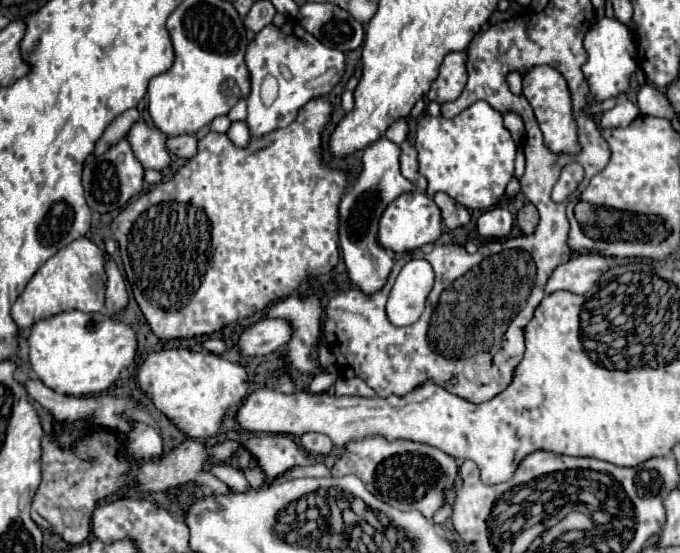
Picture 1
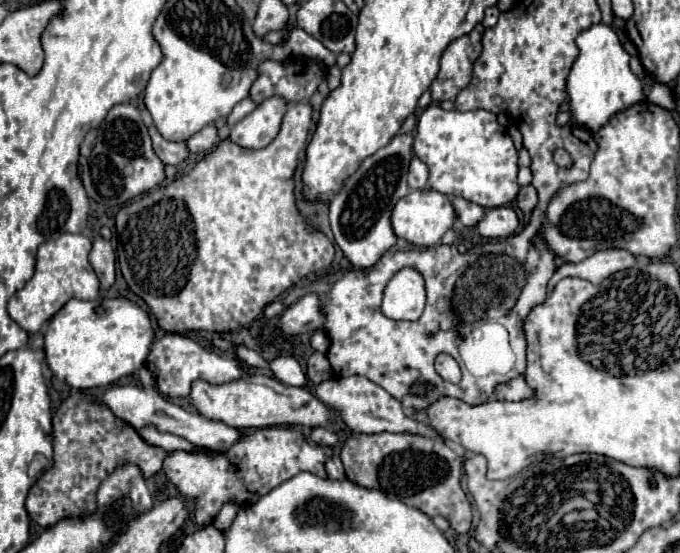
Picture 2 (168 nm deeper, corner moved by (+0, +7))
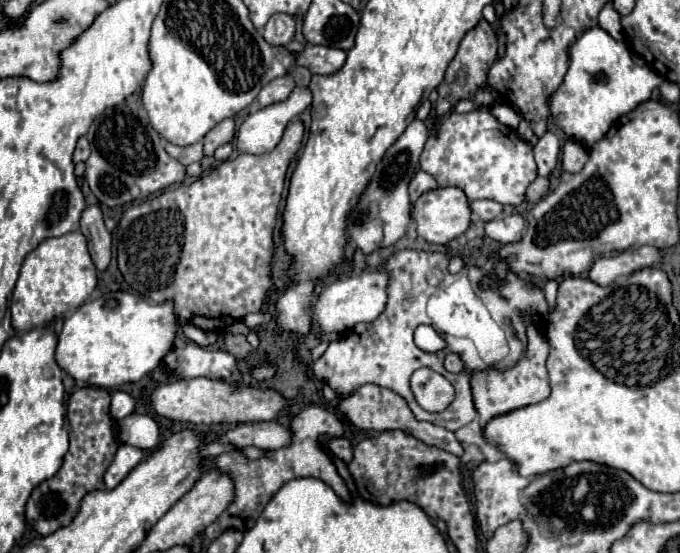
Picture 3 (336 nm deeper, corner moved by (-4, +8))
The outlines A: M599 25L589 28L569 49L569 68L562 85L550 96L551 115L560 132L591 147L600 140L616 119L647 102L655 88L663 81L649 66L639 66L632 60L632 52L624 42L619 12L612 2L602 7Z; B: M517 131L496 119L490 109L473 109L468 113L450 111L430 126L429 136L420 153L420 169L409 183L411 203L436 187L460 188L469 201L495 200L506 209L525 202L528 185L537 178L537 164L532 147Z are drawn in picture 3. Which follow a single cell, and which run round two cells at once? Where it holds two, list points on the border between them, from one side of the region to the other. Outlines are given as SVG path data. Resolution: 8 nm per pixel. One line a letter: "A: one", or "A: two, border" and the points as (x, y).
A: two, border (598, 25), (615, 39), (623, 41)
B: two, border (420, 169), (424, 169), (430, 174), (438, 186)

